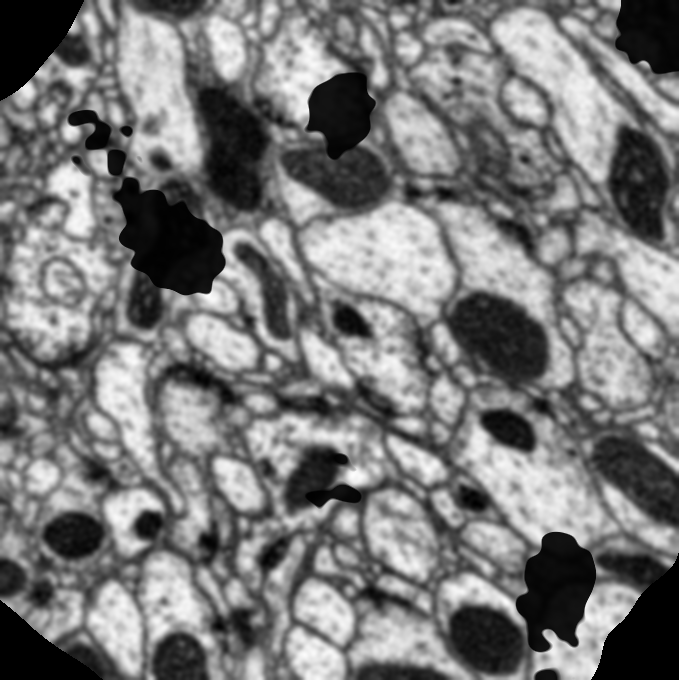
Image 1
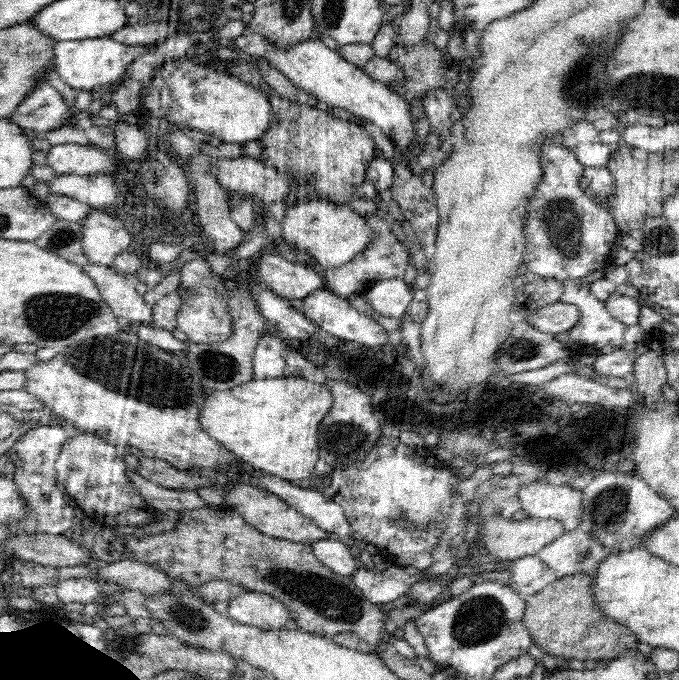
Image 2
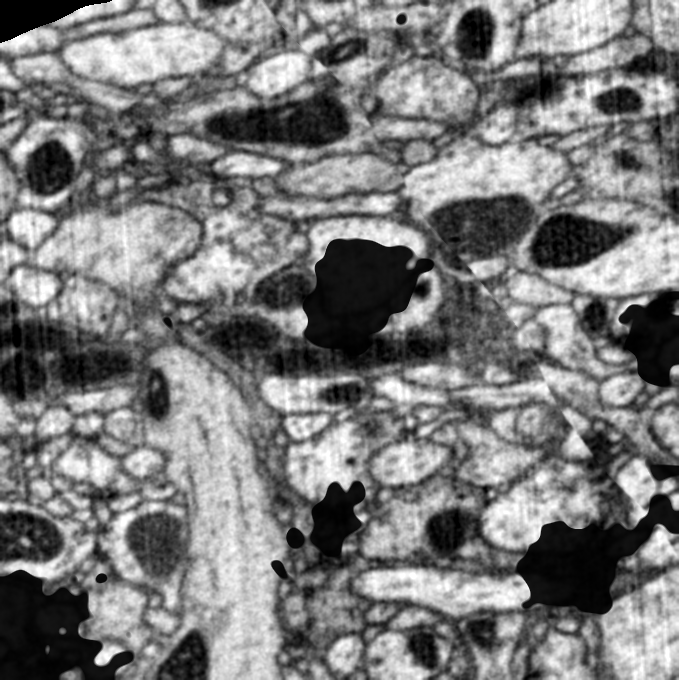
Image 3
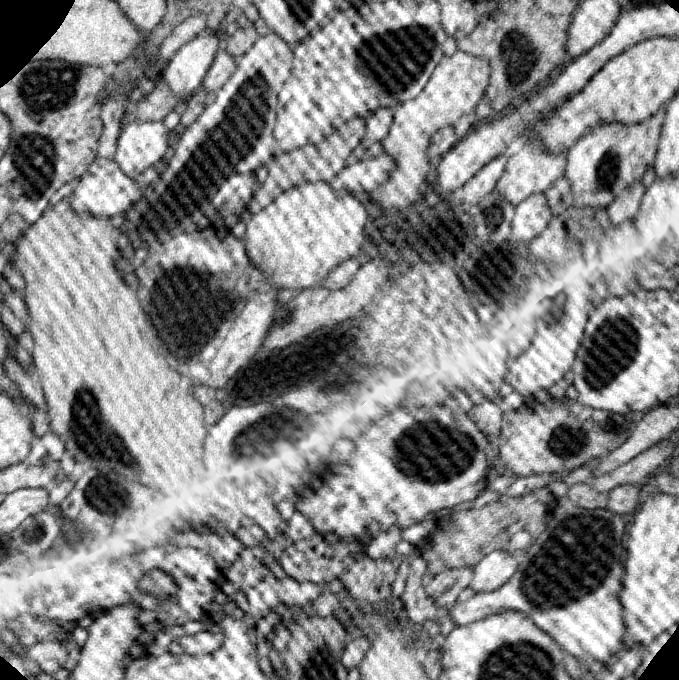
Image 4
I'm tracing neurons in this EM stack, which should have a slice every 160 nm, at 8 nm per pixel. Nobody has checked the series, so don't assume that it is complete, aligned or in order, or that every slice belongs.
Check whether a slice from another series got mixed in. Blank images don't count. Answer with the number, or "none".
none

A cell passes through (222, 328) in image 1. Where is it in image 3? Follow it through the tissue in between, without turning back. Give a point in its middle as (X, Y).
(407, 462)

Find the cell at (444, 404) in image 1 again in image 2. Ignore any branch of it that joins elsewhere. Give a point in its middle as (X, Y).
(118, 291)

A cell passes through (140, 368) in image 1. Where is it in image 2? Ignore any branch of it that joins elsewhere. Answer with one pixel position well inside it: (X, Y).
(311, 66)

